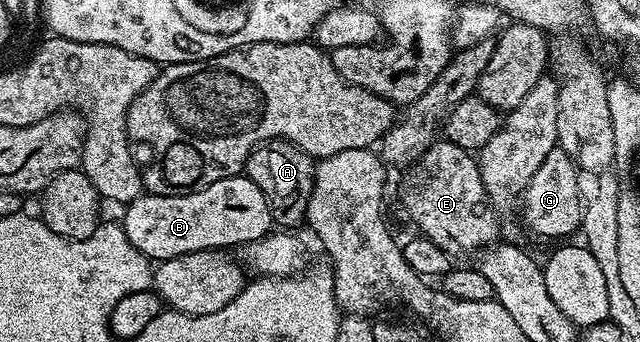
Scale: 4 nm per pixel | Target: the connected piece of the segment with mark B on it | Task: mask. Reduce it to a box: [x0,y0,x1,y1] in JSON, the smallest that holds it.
[123,174,274,262]

